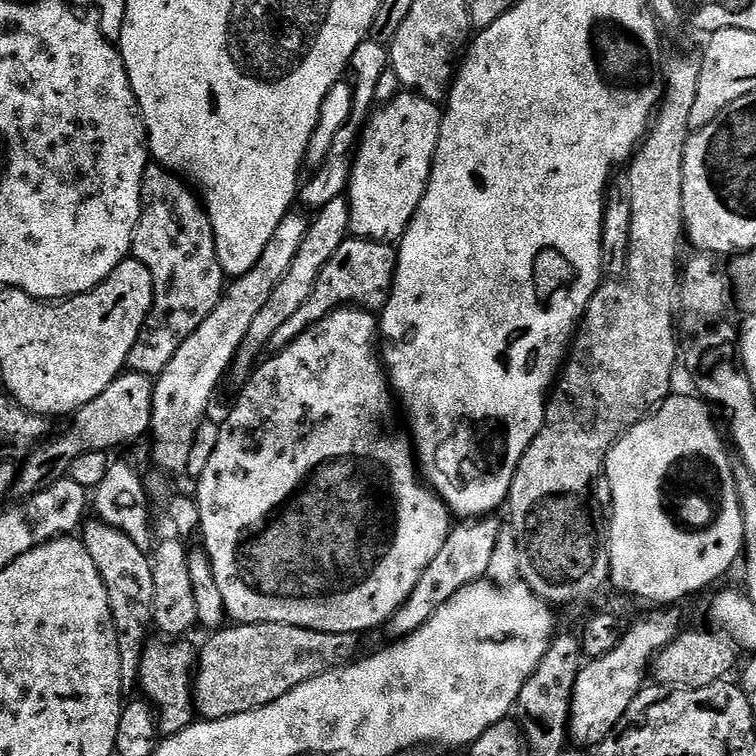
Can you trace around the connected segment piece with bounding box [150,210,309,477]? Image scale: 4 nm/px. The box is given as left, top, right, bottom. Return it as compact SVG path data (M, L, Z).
M293 210L286 213L282 222L274 229L262 258L245 276L237 276L225 287L218 306L210 310L210 318L178 346L178 354L166 362L166 370L155 377L153 386L153 418L150 429L152 438L152 460L164 472L172 476L184 476L190 466L190 449L194 447L194 438L198 430L206 423L204 416L212 399L216 396L216 387L220 379L228 372L236 351L249 339L250 322L258 315L262 306L274 294L274 286L286 278L290 262L298 255L302 238L306 238L309 217L303 211Z

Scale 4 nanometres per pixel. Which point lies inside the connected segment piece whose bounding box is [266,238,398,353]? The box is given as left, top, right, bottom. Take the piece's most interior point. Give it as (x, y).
(361, 274)

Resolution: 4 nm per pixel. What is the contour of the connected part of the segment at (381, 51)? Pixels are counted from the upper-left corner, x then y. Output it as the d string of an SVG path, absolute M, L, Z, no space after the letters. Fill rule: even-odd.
M374 39L363 40L358 46L358 50L354 50L350 72L351 75L356 75L356 82L354 81L351 85L353 92L352 116L335 135L330 144L328 157L315 173L317 176L309 184L307 181L299 189L298 204L301 209L319 210L322 206L326 206L326 202L334 202L334 198L344 196L347 193L352 173L352 158L357 144L360 143L360 133L364 131L364 125L373 111L374 105L392 101L402 90L398 82L398 74L390 68L389 49Z

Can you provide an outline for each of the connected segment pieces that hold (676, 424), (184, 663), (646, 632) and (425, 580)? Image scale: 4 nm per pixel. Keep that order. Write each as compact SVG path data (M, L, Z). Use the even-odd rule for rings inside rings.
M673 394L659 405L651 414L639 420L633 428L628 429L611 450L608 459L604 462L608 488L612 491L612 525L606 528L606 547L608 549L608 571L610 573L611 587L625 592L628 596L637 596L640 600L649 600L652 606L672 606L675 600L684 600L695 592L714 583L726 575L732 567L737 567L744 550L744 523L740 513L740 503L736 493L736 483L732 478L733 465L728 464L728 456L724 453L724 444L720 441L720 434L716 430L708 412L710 408L703 399L692 396L679 396Z
M149 639L142 650L140 678L138 688L143 699L151 704L156 712L156 725L161 737L182 734L197 719L196 701L194 699L194 673L198 663L198 652L184 642L169 642L167 639Z
M652 610L645 620L629 626L628 633L625 631L621 635L614 650L597 660L588 660L581 667L574 682L568 714L568 731L573 741L599 746L616 729L630 702L634 702L641 688L645 687L652 658L682 631L680 616L672 611L676 610Z
M494 516L481 517L459 523L458 528L453 527L449 531L442 549L438 550L437 557L432 559L430 566L423 571L422 577L411 591L410 598L385 624L384 632L390 636L389 639L404 639L409 636L424 625L458 590L487 575L496 540L502 531L502 525L496 519Z

